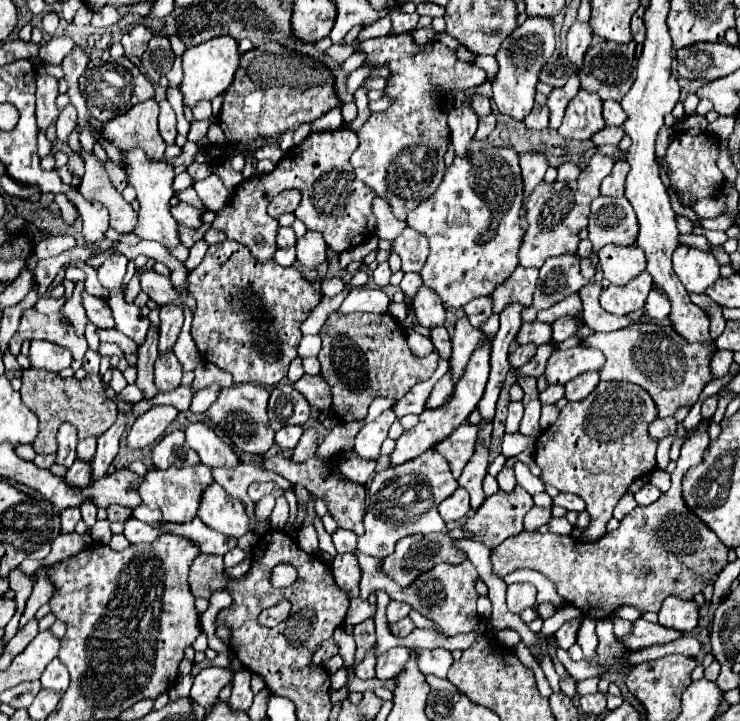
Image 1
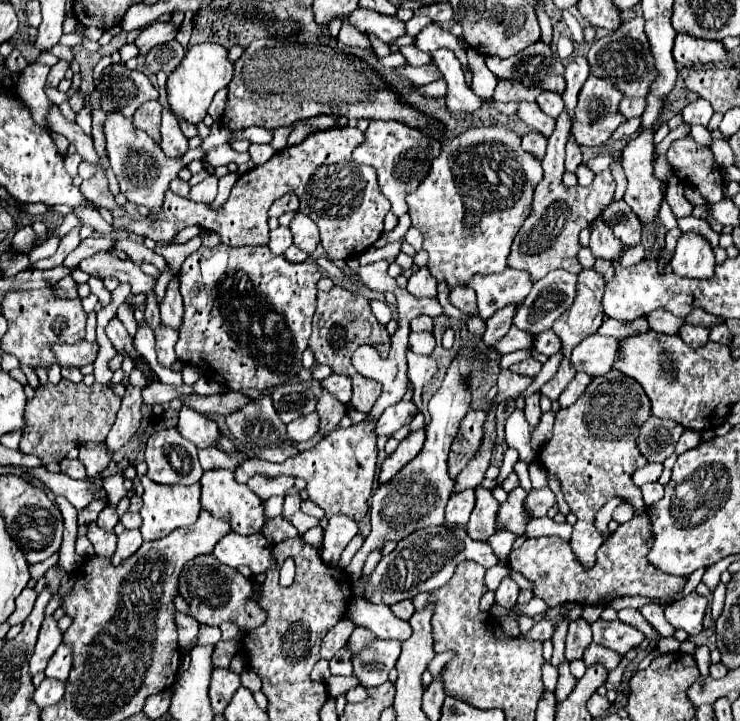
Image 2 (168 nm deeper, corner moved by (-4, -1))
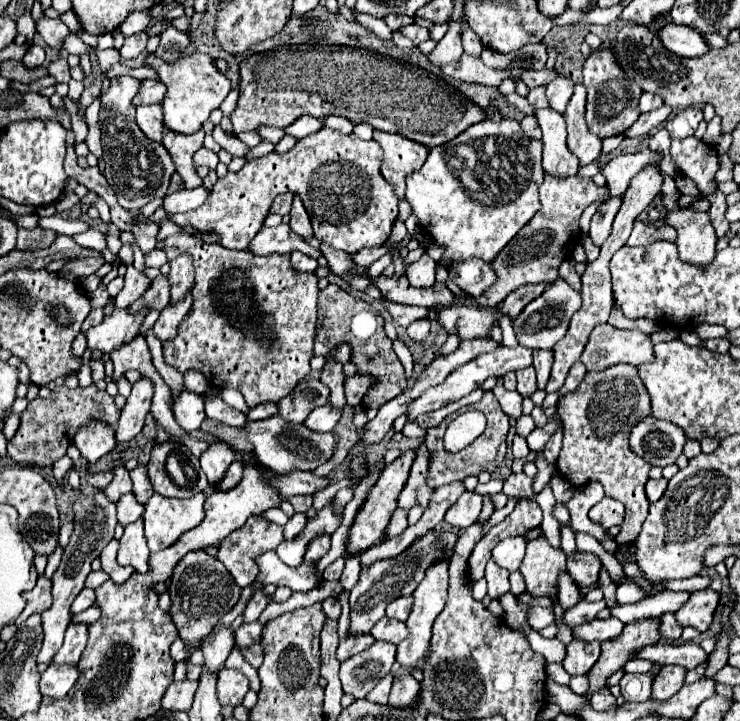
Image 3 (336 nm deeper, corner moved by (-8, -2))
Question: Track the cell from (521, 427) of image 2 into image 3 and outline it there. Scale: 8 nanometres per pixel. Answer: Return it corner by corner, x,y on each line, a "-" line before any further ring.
520,416
520,418
516,420
516,434
528,436
532,430
534,430
534,420
532,420
532,416

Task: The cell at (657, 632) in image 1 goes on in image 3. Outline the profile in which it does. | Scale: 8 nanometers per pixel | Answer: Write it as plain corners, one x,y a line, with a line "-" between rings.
594,618
586,624
572,628
572,636
578,640
584,640
584,642
592,642
592,640
606,642
610,638
616,638
622,632
622,628
624,628
624,624
616,618
606,618
606,620

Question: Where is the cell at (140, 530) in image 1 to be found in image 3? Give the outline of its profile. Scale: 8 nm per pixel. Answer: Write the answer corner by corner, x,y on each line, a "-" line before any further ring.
134,492
124,494
116,502
116,506
118,506
118,524
122,524
122,526
128,526
128,524
136,522
144,514
144,506
136,500

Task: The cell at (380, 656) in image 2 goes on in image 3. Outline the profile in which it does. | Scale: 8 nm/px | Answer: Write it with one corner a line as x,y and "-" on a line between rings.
374,642
368,650
340,662
340,682
344,694
366,698
366,694
386,676
396,660
396,646

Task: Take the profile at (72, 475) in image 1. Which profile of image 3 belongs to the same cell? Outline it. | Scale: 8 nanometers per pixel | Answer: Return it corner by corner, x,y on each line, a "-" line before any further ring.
90,420
88,424
84,424
84,428
80,428
80,432
76,432
74,444
80,454
90,464
94,464
116,446
114,428
110,424
104,424
102,420

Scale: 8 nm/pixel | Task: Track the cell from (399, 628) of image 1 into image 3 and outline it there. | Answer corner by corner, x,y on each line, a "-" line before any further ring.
384,616
384,618
380,618
376,622
376,626
372,628
370,634
374,636
374,640
390,642
390,644
400,644
408,636
408,628
406,628
404,622
398,622
398,620
392,620
392,618

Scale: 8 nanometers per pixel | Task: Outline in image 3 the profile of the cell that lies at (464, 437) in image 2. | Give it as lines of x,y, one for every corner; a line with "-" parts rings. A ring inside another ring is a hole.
484,392
484,396
470,404
468,408
460,408
458,412
446,416
442,420
442,424
434,426
428,430
428,438
426,438
426,444
428,444
428,450
432,452
432,460
428,464
428,486
430,488
440,488
444,484
452,484
452,482
458,482
458,480
464,480
466,476
478,476
480,472
494,472
506,458
506,434
508,434
508,428
510,428
510,418
502,412
496,396
492,392
-
464,410
480,410
486,418
488,418
488,426
486,430
482,432
482,436
478,436
470,446
466,446
464,450
456,452
456,454
450,454
444,450
444,444
442,444
442,438
444,438
444,432
448,428
448,424
458,416
462,414

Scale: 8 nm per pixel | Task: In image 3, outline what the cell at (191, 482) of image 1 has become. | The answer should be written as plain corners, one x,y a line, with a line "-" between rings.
204,492
186,500
154,494
144,510
144,534
150,552
172,546
186,530
196,528
204,518
204,500

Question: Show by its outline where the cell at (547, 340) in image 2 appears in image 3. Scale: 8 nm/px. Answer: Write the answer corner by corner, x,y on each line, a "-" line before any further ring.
536,350
534,352
534,370
536,370
536,382
538,388
544,390
550,370
552,370
552,350

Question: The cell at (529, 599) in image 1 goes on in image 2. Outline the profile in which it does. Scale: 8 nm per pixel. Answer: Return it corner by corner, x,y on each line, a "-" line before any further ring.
504,579
500,583
500,587
496,589
496,603
502,605
502,607
514,607
516,601
518,601
518,593
520,593
520,587
516,585
516,581
512,579

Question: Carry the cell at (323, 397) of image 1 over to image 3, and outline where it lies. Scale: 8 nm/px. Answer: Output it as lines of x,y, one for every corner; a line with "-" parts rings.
356,374
356,376
346,378
346,384
344,384
344,388
346,388
346,402
350,406
358,406
362,402
362,398
366,396
366,392
370,388
374,388
374,384
376,384
376,378
374,376
366,376
366,374
364,376

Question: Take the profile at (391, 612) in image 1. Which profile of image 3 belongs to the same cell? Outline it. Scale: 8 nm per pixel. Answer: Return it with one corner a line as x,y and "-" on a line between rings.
402,596
400,600
392,600
392,604
388,604
386,608
386,614
390,618
396,618
396,620
406,620
408,618
408,612
412,608
412,598
410,596

